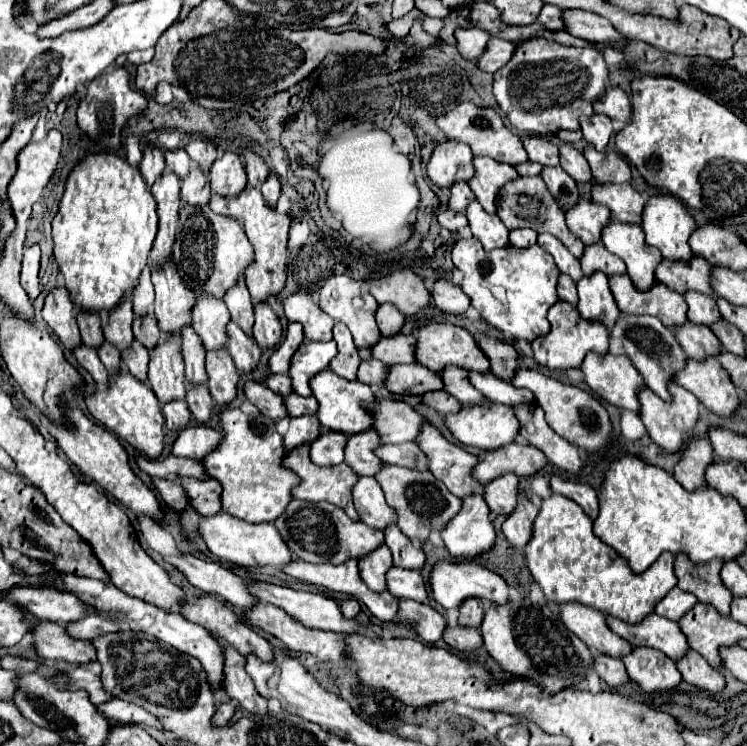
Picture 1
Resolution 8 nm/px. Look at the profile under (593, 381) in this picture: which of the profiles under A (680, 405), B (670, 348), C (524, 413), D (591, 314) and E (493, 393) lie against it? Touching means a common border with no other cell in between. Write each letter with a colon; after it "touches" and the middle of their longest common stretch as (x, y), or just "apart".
A: touches (638, 399)
B: touches (635, 368)
C: apart
D: apart
E: apart

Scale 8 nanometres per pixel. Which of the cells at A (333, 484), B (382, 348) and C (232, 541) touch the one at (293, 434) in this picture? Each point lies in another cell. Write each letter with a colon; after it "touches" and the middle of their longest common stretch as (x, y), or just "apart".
A: touches (296, 446)
B: apart
C: apart

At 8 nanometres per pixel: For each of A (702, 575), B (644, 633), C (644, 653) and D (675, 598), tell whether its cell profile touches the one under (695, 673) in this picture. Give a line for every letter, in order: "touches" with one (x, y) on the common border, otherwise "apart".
A: apart
B: touches (683, 655)
C: touches (678, 670)
D: apart

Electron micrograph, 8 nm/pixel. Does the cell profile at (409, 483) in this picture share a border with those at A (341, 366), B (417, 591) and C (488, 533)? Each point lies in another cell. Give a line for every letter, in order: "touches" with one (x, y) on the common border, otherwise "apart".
A: apart
B: apart
C: touches (453, 515)

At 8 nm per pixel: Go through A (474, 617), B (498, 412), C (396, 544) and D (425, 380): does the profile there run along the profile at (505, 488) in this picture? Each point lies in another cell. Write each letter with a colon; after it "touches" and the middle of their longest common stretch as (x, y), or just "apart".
A: apart
B: apart
C: apart
D: apart

